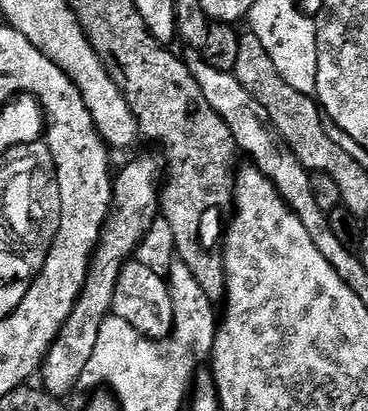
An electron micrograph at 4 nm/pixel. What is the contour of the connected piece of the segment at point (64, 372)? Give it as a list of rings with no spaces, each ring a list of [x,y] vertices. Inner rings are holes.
[[[156,154],[154,155],[141,155],[138,159],[131,160],[118,175],[116,172],[112,180],[113,199],[109,203],[109,211],[106,213],[97,247],[93,251],[93,259],[89,263],[89,272],[85,277],[81,295],[78,296],[77,303],[62,325],[61,332],[57,334],[57,340],[49,346],[45,362],[41,364],[39,375],[40,378],[45,378],[43,387],[50,393],[65,393],[61,391],[78,382],[86,361],[91,357],[91,349],[95,347],[99,325],[113,310],[113,297],[119,273],[123,273],[125,264],[134,258],[141,239],[154,219],[158,218],[159,159]]]

